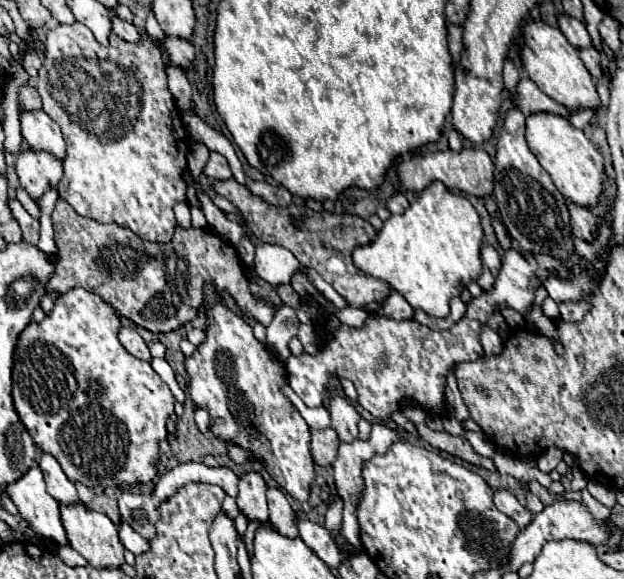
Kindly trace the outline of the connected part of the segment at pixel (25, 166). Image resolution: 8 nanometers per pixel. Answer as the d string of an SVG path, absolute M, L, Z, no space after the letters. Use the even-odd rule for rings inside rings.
M25 150L19 154L17 174L25 192L33 200L39 200L43 192L47 192L49 188L57 188L63 176L63 166L61 160L55 160L55 156L51 156L51 152Z

